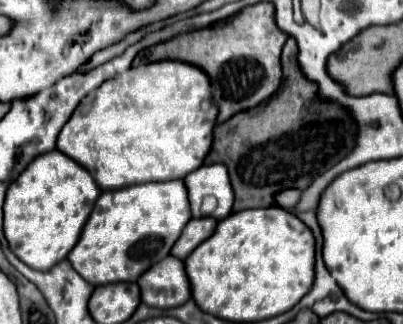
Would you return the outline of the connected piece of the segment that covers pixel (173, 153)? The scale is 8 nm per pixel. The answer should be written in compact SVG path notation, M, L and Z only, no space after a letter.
M142 64L106 80L94 94L80 102L58 134L56 148L86 168L102 190L116 190L142 182L176 180L202 166L212 146L212 128L218 108L210 98L210 80L190 64Z

